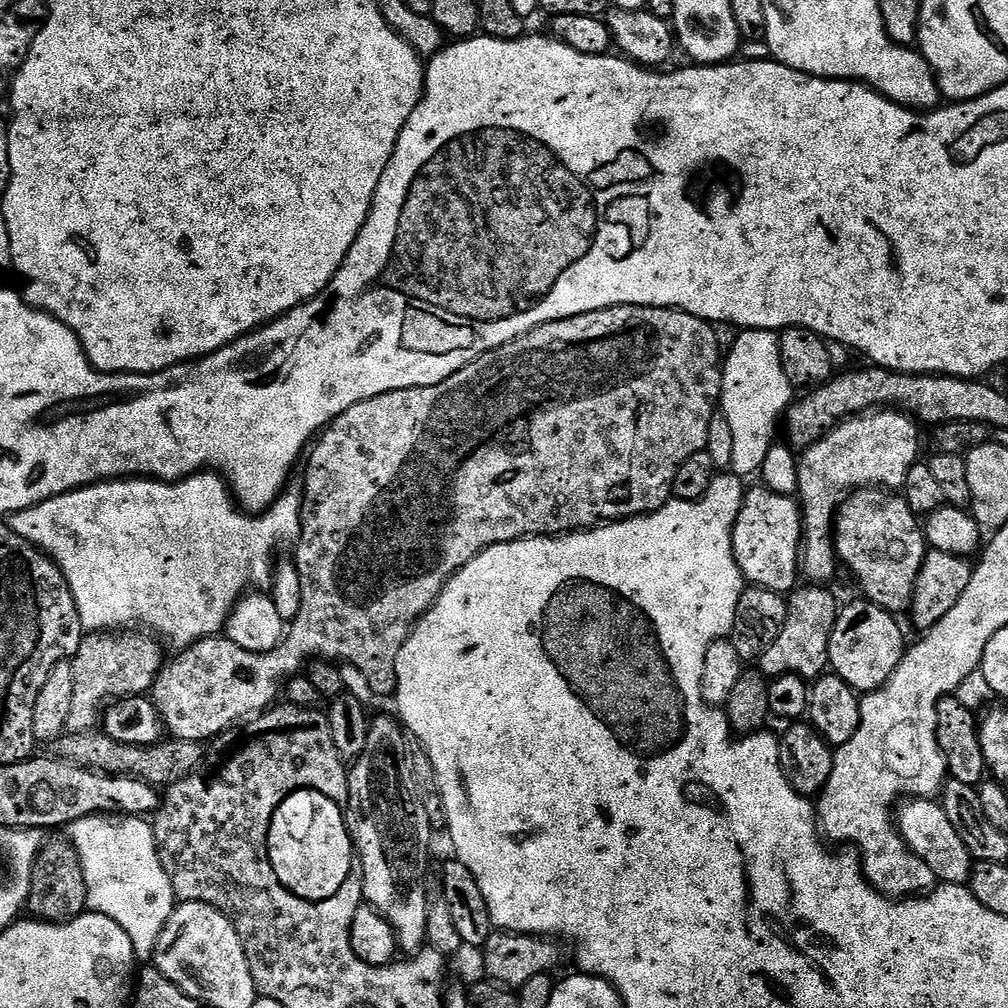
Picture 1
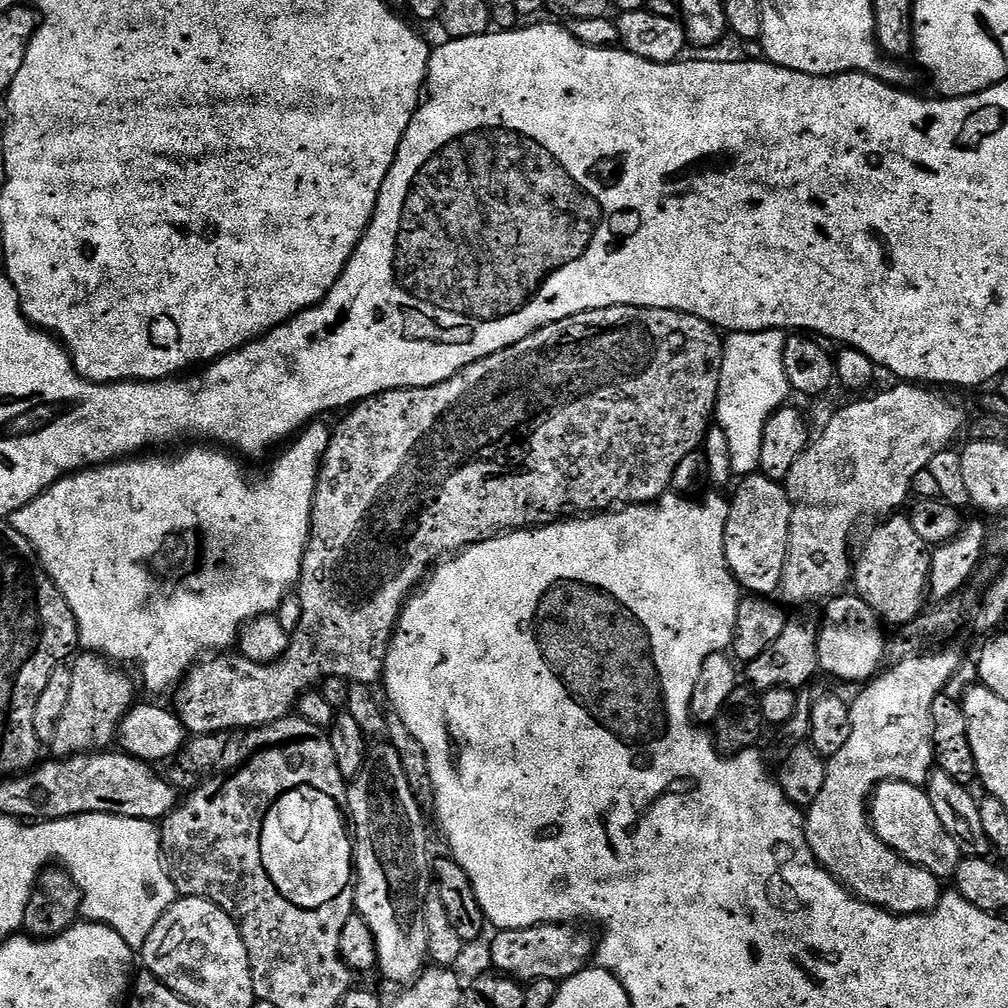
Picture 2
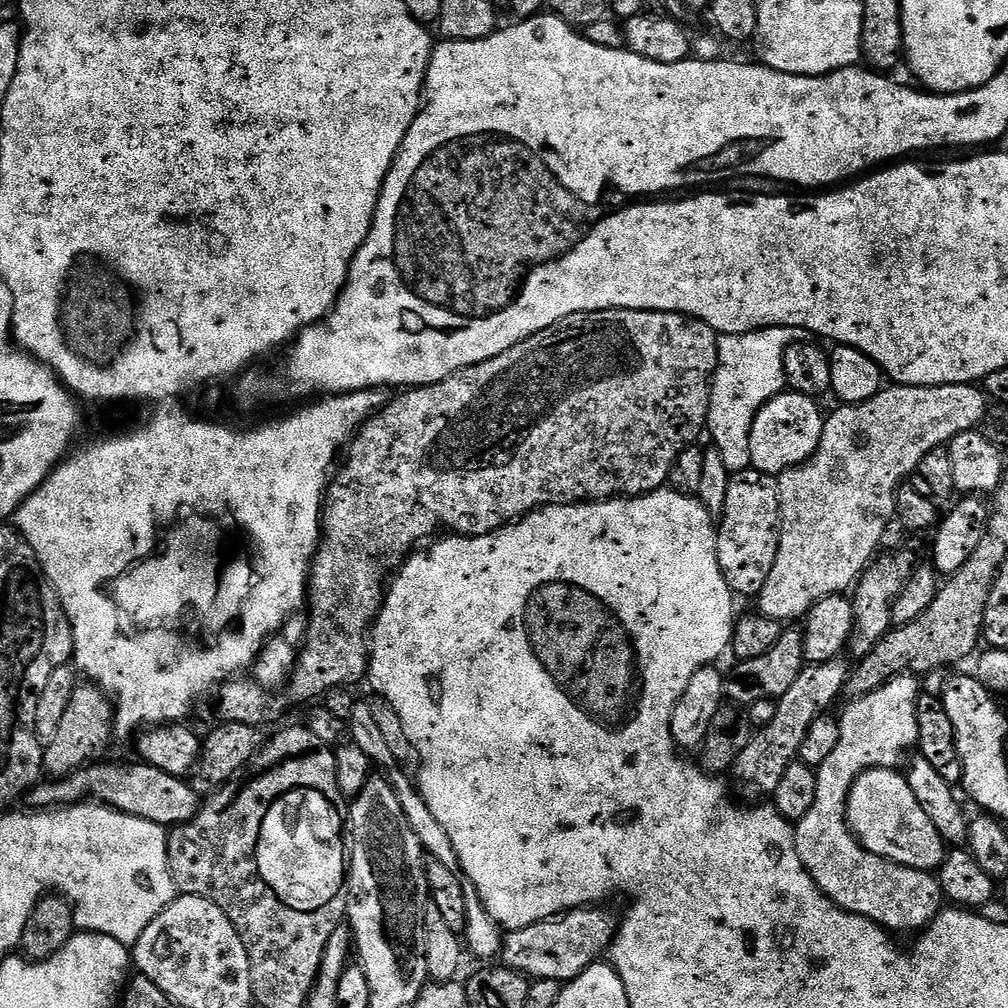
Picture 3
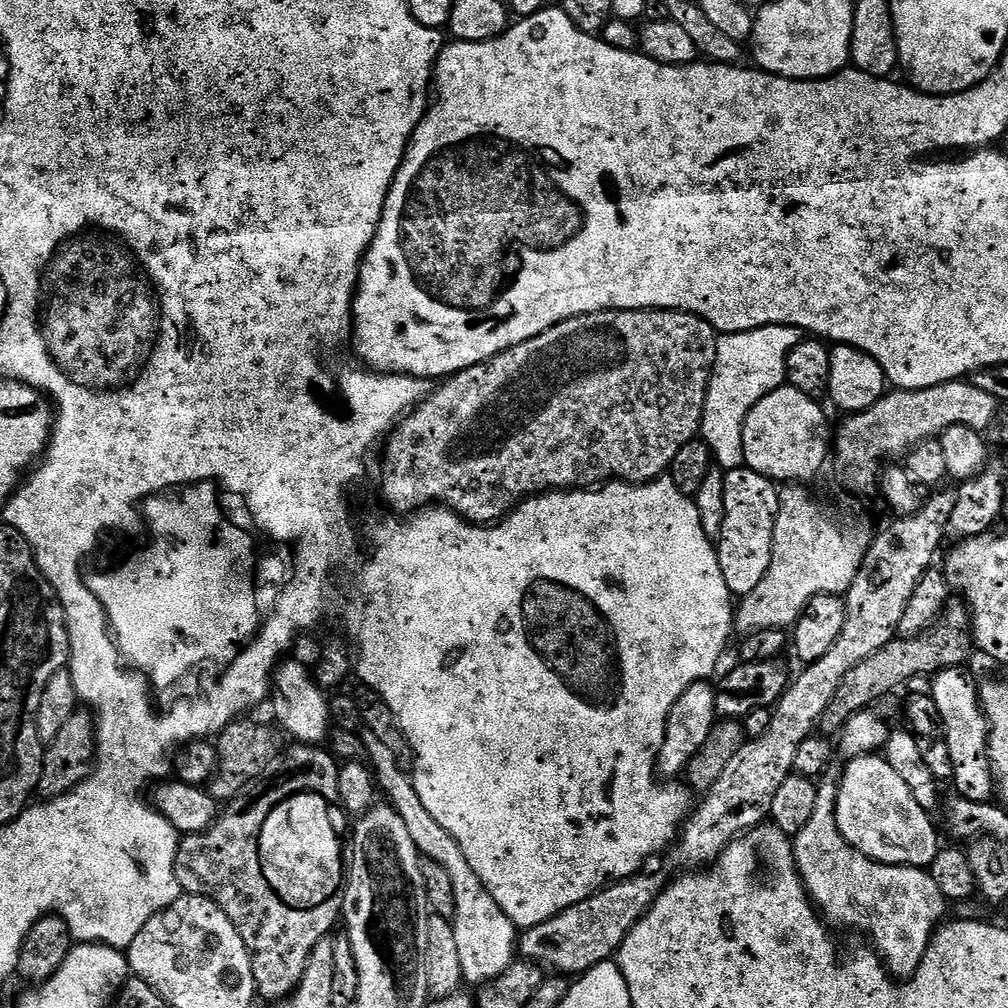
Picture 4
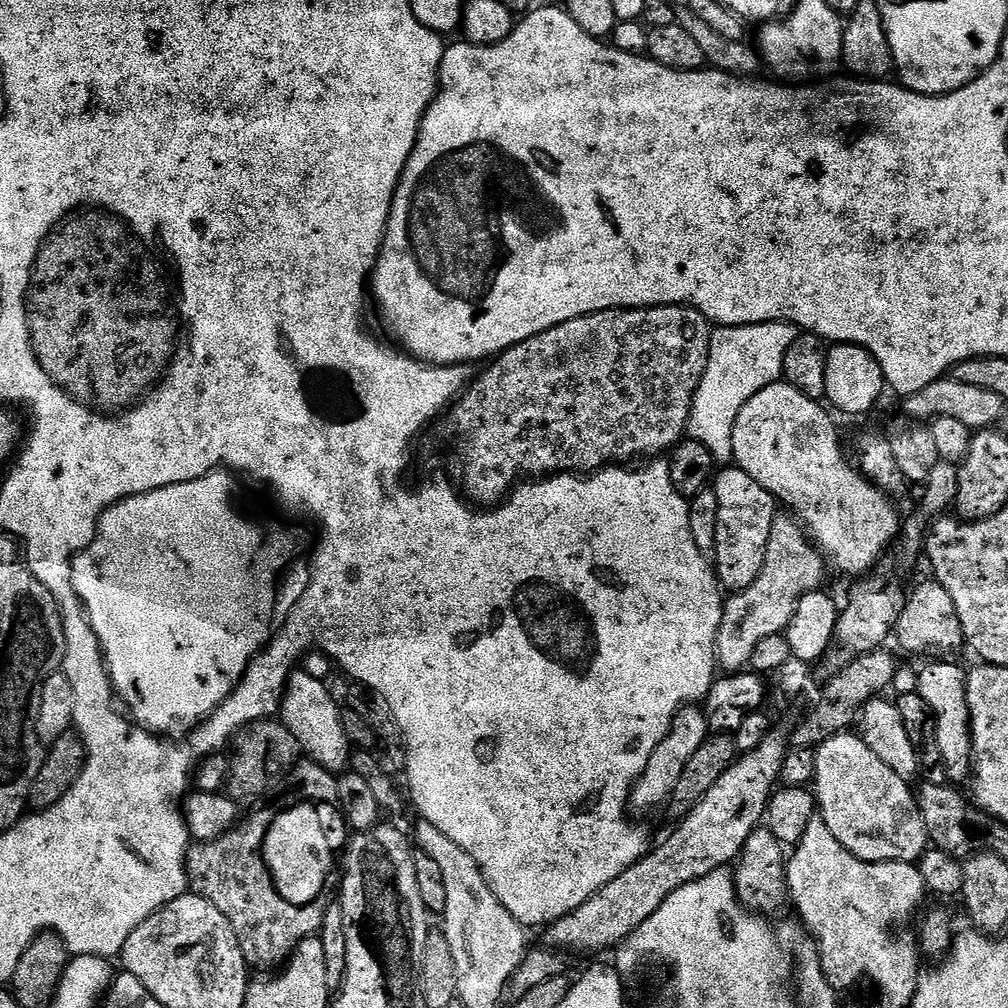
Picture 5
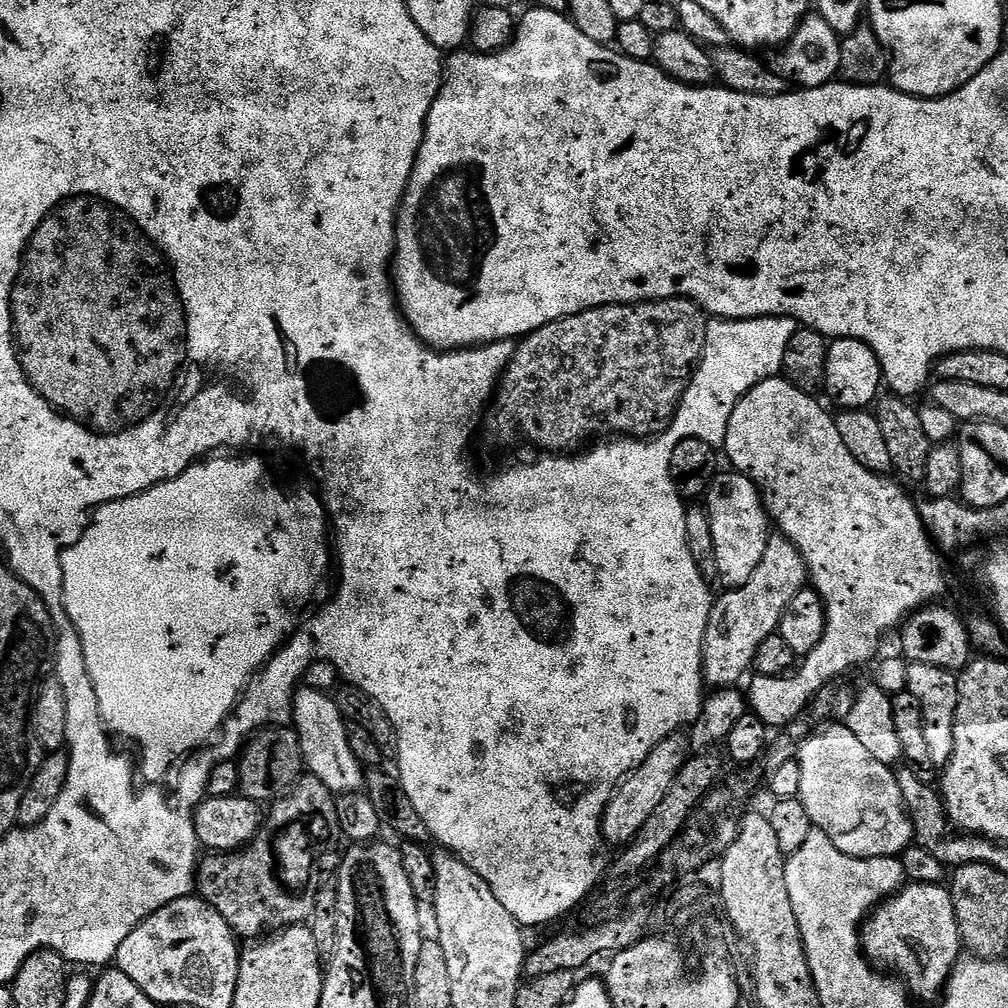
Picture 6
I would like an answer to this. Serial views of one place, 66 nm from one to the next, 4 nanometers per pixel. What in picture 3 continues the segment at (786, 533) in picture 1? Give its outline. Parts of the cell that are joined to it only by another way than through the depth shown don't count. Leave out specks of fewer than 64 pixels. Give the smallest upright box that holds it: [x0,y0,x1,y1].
[716,468,780,597]

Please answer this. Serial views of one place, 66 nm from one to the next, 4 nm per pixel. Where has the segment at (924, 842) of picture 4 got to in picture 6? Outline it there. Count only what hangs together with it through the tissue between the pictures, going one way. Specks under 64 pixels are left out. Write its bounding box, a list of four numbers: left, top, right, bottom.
[798,726,913,860]

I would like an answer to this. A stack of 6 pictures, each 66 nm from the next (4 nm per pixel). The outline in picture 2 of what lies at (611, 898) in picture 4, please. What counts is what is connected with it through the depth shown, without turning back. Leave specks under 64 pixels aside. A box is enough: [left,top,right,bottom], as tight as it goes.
[492,923,597,982]

